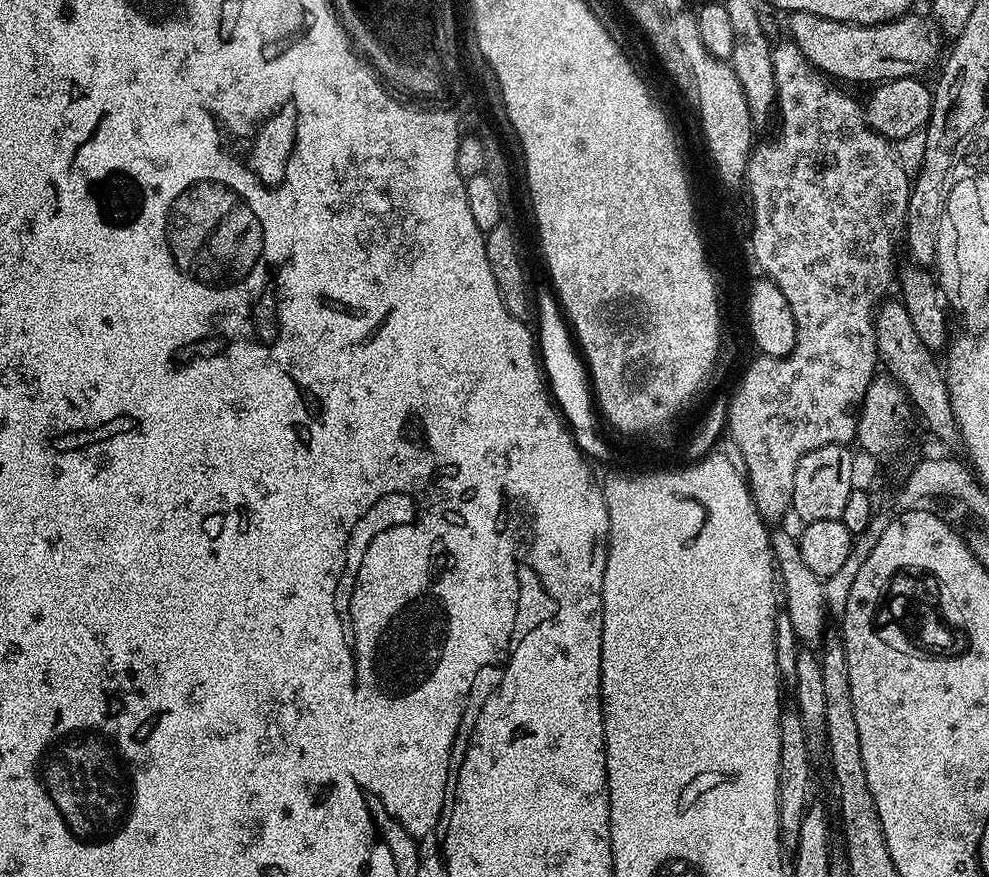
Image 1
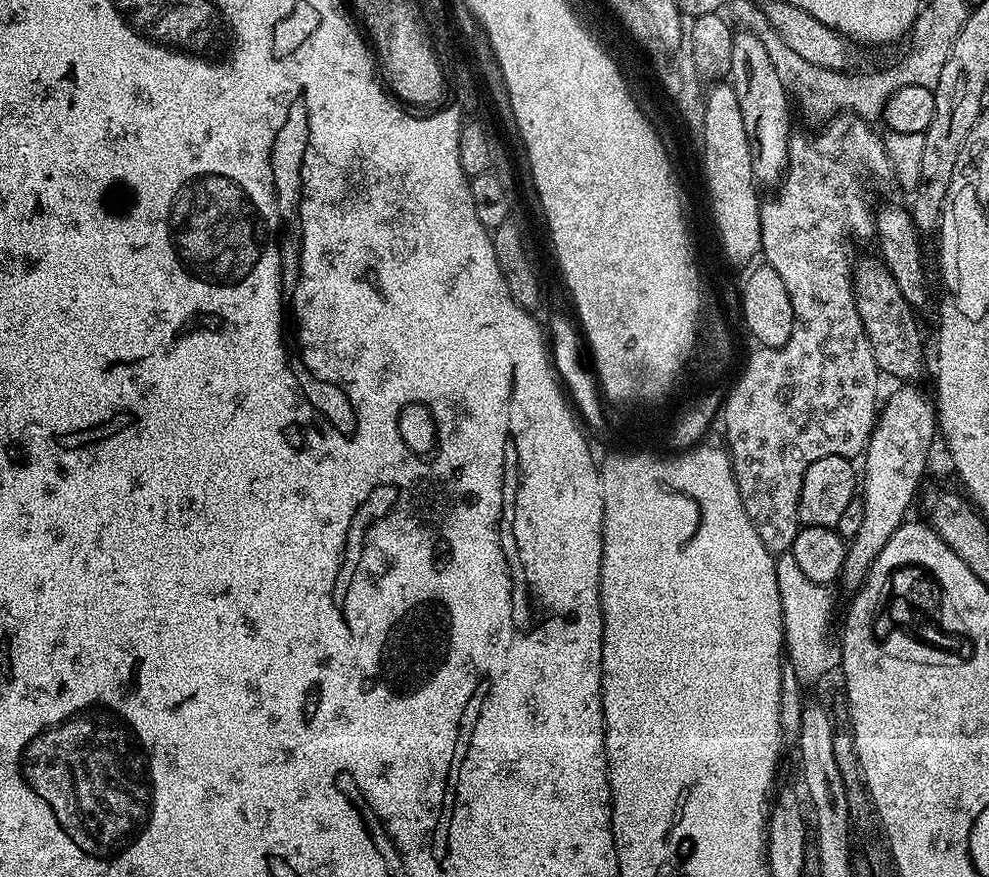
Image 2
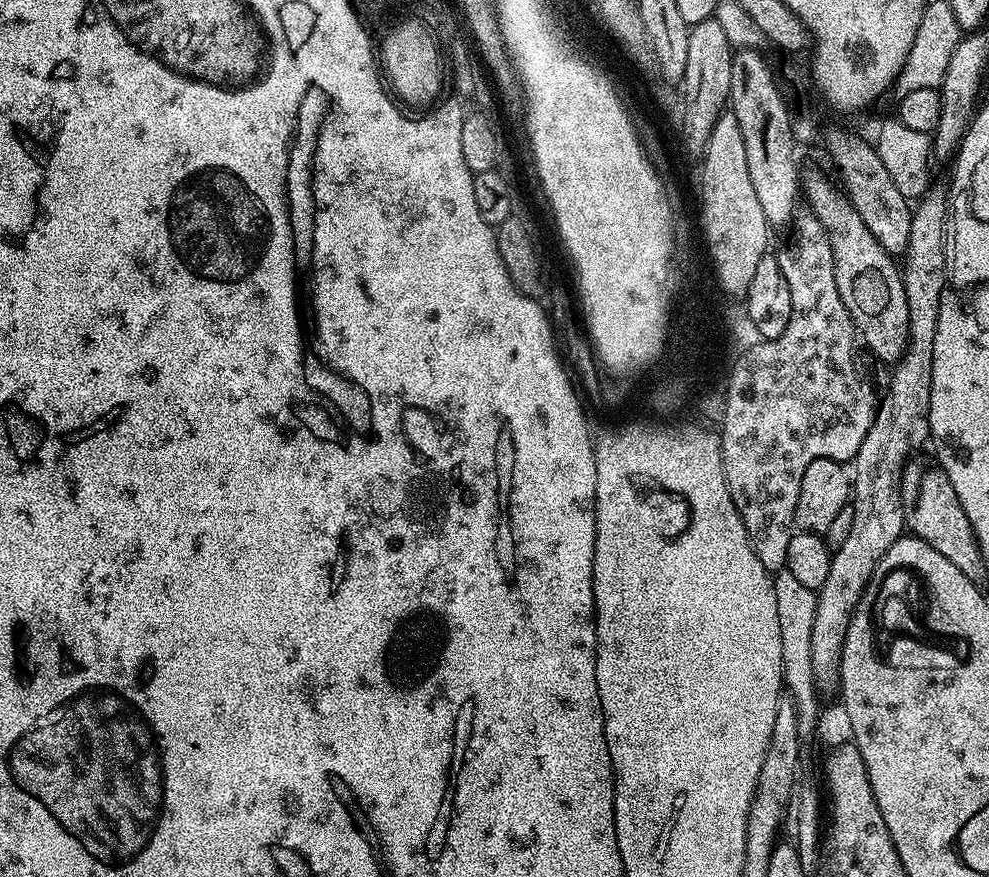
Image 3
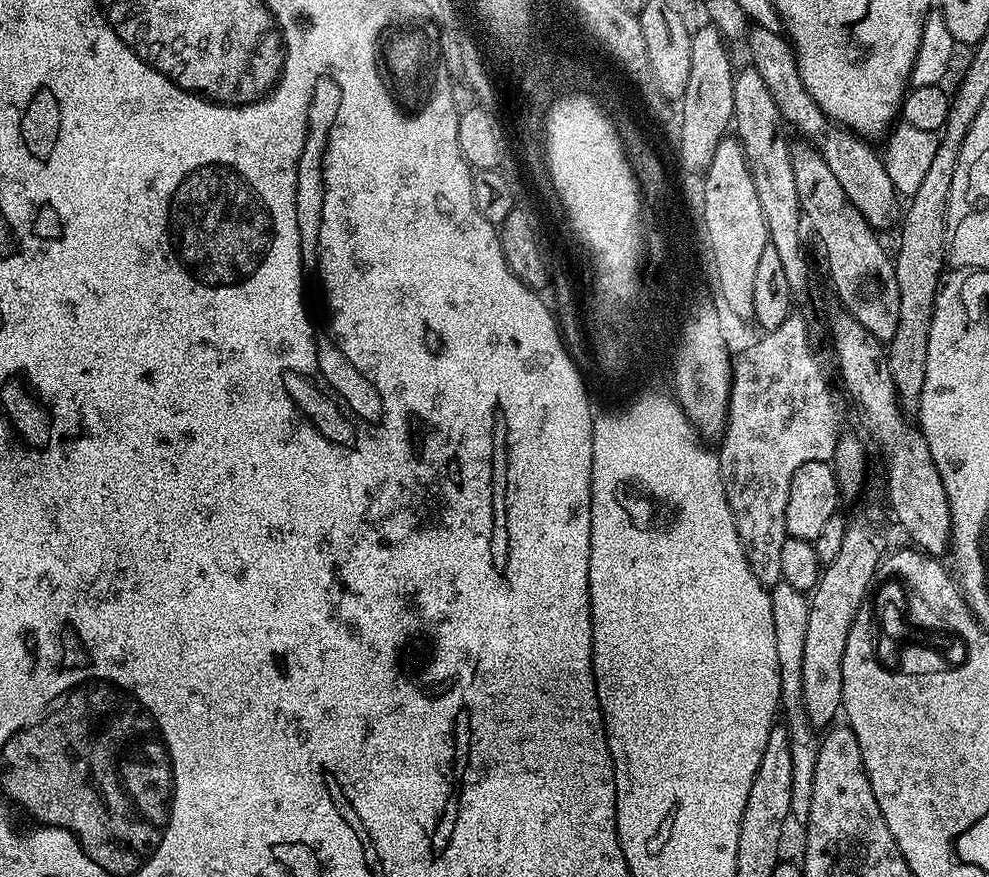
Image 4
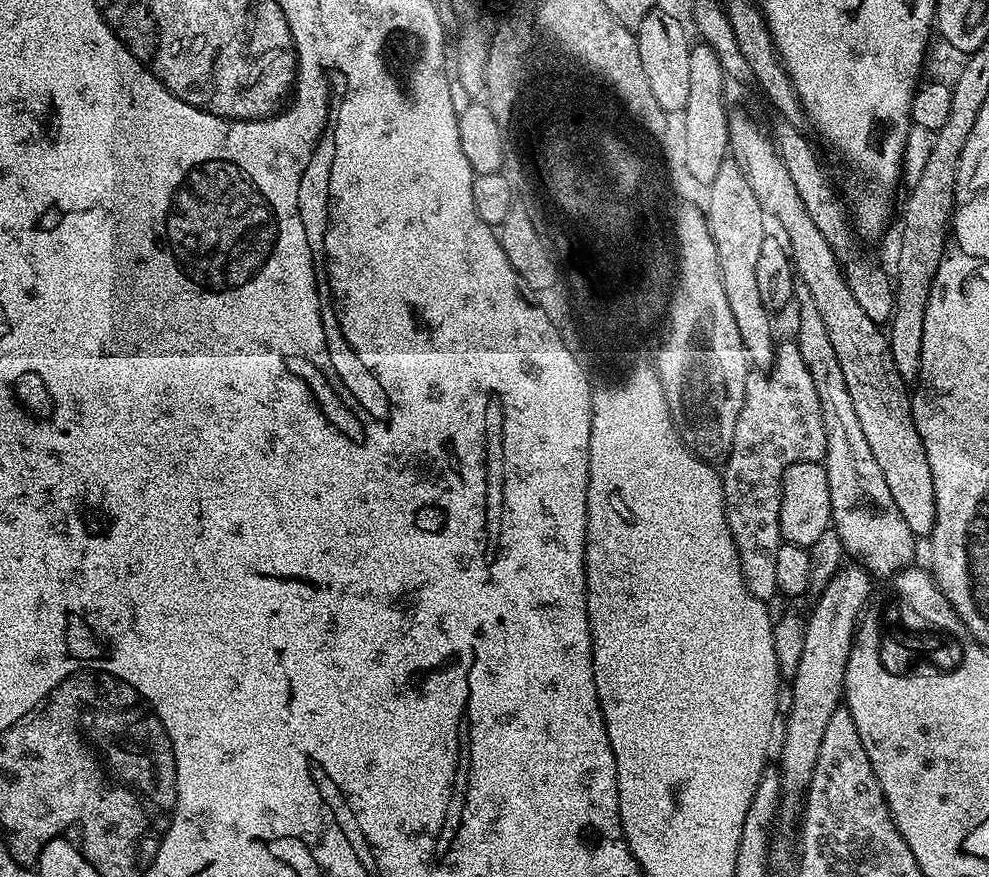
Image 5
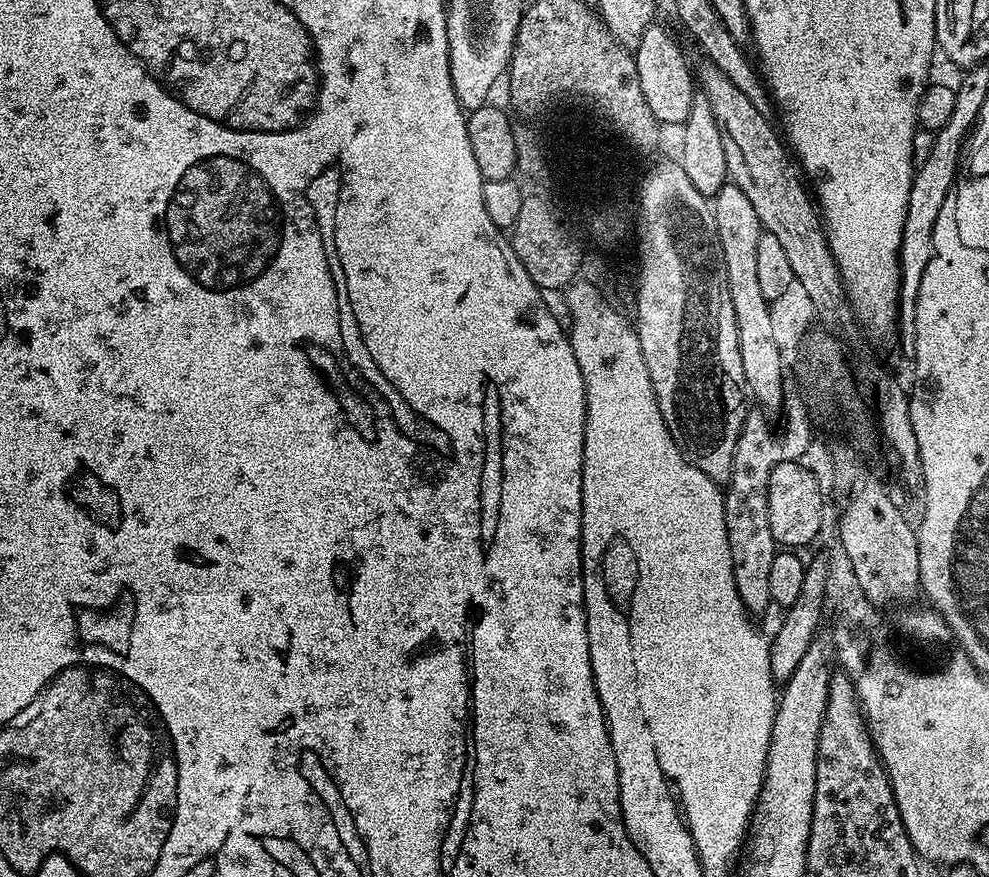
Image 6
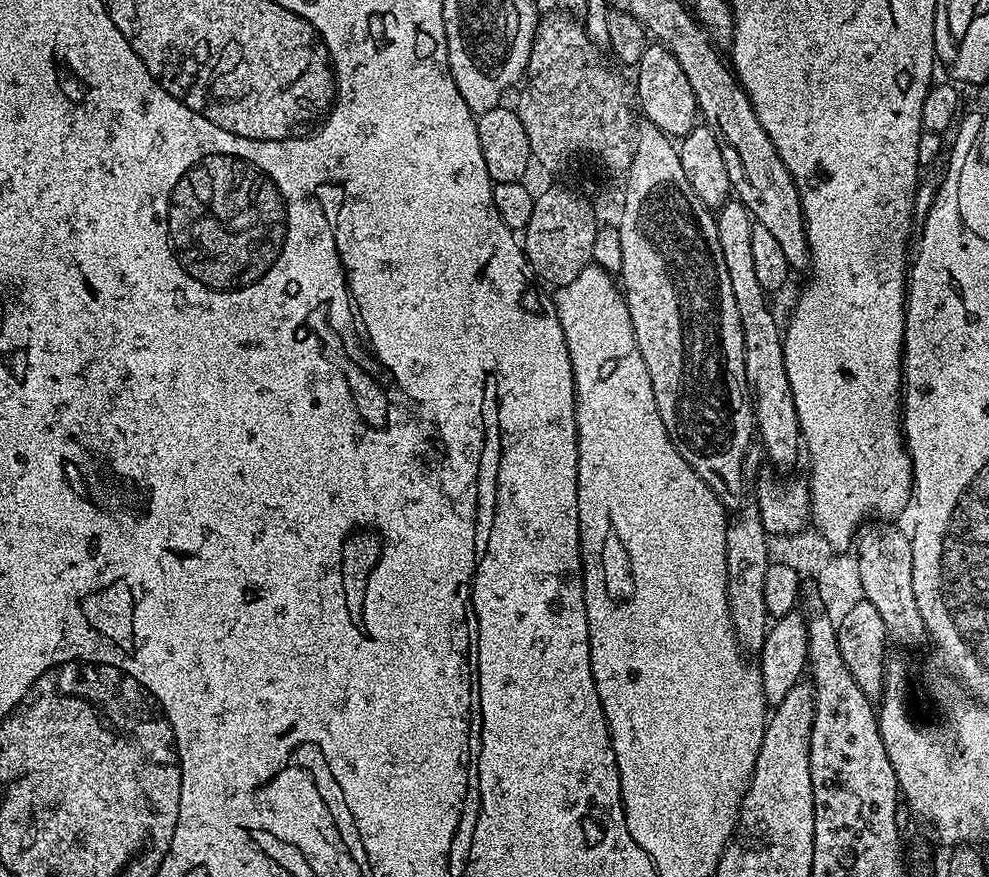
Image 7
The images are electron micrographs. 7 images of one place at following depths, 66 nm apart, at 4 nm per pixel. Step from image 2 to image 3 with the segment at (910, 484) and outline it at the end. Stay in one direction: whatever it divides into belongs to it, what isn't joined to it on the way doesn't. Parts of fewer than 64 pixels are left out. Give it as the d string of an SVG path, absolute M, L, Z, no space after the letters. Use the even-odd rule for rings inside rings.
M928 190L921 196L918 203L912 209L912 221L910 222L910 242L908 243L908 251L902 260L902 275L904 278L904 290L906 292L906 306L910 312L910 330L908 331L908 345L906 350L902 354L902 358L896 361L895 364L891 365L890 372L892 372L892 381L888 384L888 389L885 390L884 396L879 397L878 407L876 409L876 417L874 422L870 426L870 430L866 434L866 438L862 438L862 446L858 446L858 454L854 461L854 467L856 467L856 476L854 472L854 479L850 484L850 503L854 510L854 523L850 526L850 534L846 538L846 542L835 545L834 551L832 552L832 562L830 564L830 574L826 578L826 582L822 582L822 586L816 592L816 610L814 612L814 631L810 634L810 654L814 658L814 678L816 679L817 689L821 693L837 691L840 683L840 659L842 658L842 650L844 649L844 643L846 642L846 630L850 630L850 622L852 621L852 615L854 610L858 606L858 602L862 598L862 594L866 590L866 586L870 582L870 578L874 574L876 564L882 558L882 554L886 554L886 550L890 550L890 546L894 546L894 542L899 536L905 535L906 525L904 523L904 507L902 506L902 498L900 497L900 479L904 477L904 470L906 465L913 459L912 451L915 448L920 448L923 444L929 443L930 437L928 435L928 411L930 410L930 370L932 369L932 351L934 350L934 334L938 330L938 310L940 309L940 300L946 295L946 288L944 288L944 280L949 279L950 269L946 262L946 250L944 247L947 244L948 234L948 218L950 211L950 200L947 195L944 196L940 192L934 192L934 190Z

